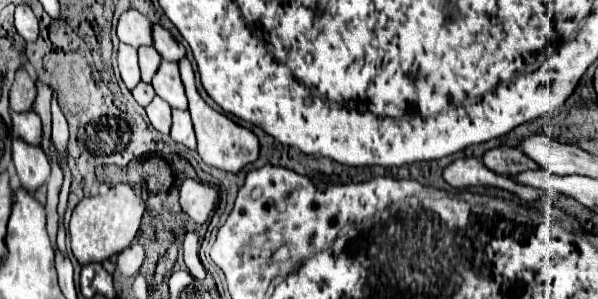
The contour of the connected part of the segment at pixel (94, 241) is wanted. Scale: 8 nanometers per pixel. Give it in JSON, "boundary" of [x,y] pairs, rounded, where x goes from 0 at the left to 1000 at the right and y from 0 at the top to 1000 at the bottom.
{"boundary":[[[211,612],[184,625],[177,652],[137,666],[124,692],[120,732],[117,732],[117,813],[120,813],[120,846],[130,866],[130,880],[134,886],[144,886],[154,873],[171,880],[174,866],[217,826],[221,799],[227,793],[234,766],[241,706],[244,706],[244,679],[234,659],[227,659],[224,632]]]}

